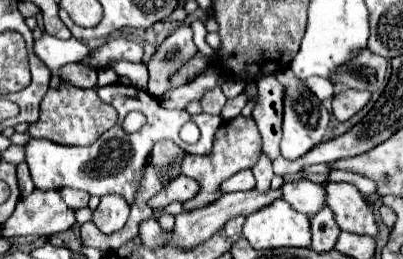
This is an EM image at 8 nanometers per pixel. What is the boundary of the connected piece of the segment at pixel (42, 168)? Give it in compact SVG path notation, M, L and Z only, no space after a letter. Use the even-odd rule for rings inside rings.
M122 83L96 87L96 93L104 103L112 105L118 111L118 123L112 129L108 129L96 143L88 147L64 147L64 145L46 141L46 139L30 139L24 145L24 149L26 149L26 163L30 167L30 175L32 175L36 189L60 191L64 187L72 187L72 189L80 189L80 191L86 191L98 197L108 195L108 193L120 193L124 195L128 203L132 203L134 193L138 189L138 175L142 167L146 165L148 153L156 141L164 137L172 139L178 147L194 155L208 155L212 151L214 133L222 123L220 117L206 115L206 113L192 117L188 111L162 109L156 97L150 97L146 91L136 89L132 85L122 85ZM130 111L142 111L146 115L146 125L136 133L126 133L122 129L122 121ZM186 121L194 121L200 129L200 141L194 145L188 145L178 137L178 131Z

